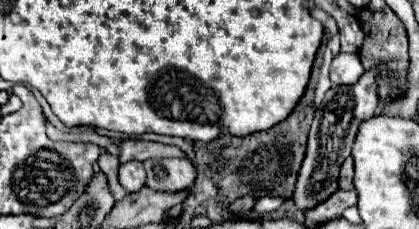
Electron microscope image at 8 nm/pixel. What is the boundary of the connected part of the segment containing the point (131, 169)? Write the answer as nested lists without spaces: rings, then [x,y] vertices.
[[[130,161],[126,165],[120,165],[120,185],[128,191],[140,191],[146,181],[146,171],[140,161]]]

